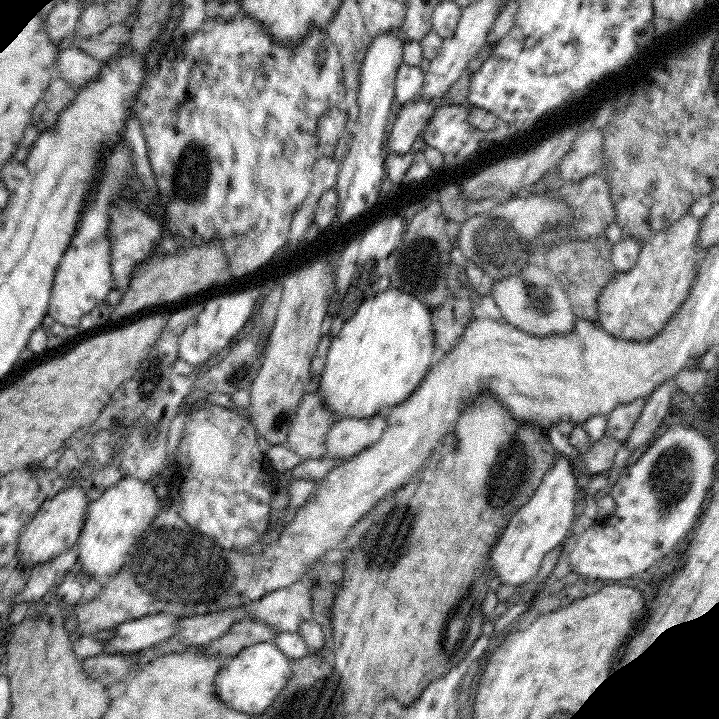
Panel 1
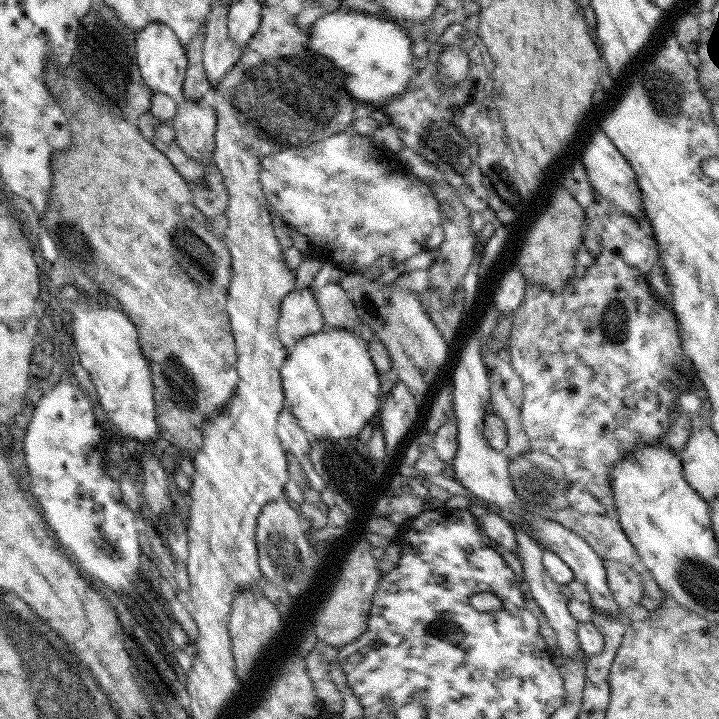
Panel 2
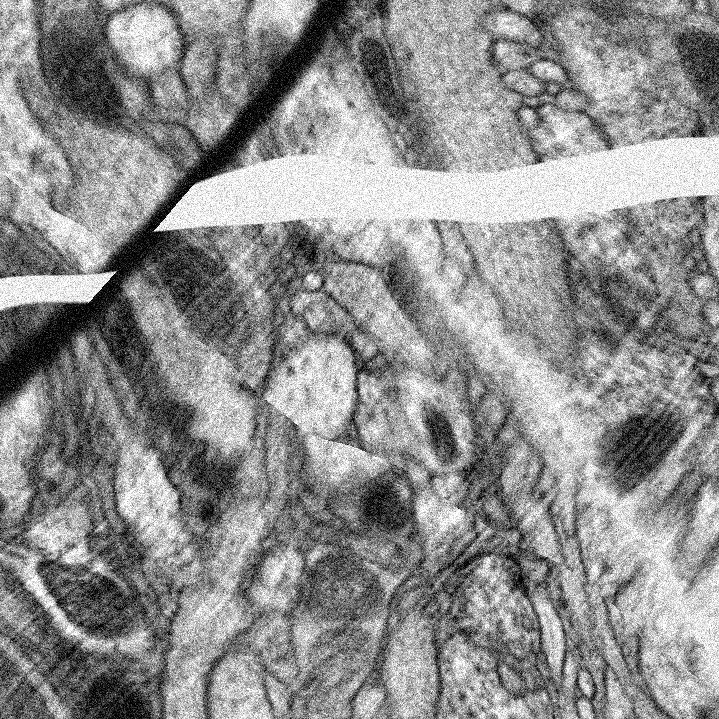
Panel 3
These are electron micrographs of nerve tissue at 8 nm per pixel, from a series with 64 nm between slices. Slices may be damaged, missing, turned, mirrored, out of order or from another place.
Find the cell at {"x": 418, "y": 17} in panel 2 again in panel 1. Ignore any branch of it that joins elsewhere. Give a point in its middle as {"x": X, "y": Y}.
{"x": 54, "y": 527}

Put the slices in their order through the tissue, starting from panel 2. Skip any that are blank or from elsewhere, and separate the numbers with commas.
2, 1, 3

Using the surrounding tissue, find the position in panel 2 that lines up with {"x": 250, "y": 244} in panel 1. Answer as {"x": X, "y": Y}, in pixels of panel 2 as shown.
{"x": 537, "y": 333}

